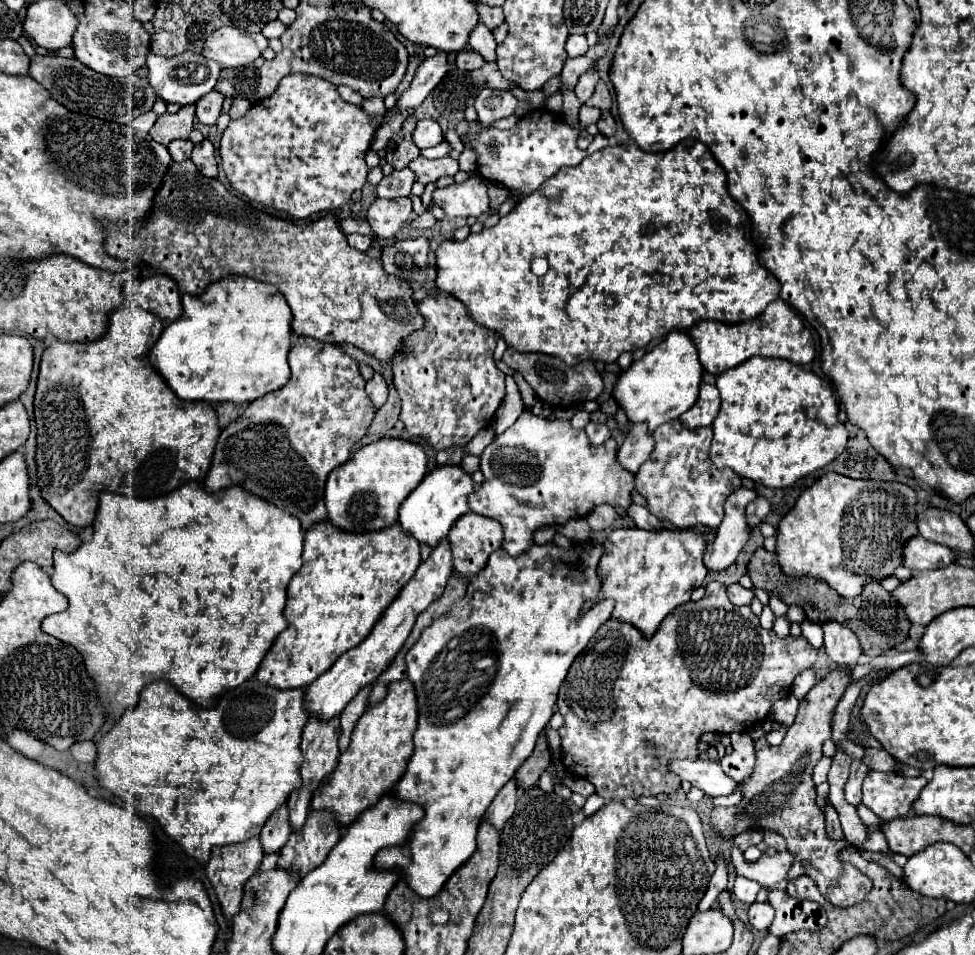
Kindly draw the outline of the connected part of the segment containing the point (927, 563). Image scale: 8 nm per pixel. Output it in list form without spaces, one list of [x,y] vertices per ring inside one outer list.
[[[914,536],[904,548],[904,566],[910,570],[938,570],[956,560],[952,548]]]

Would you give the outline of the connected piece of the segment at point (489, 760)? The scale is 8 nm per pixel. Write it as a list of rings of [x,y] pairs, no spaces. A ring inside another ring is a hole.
[[[554,542],[548,544],[548,550],[544,550],[544,546],[534,544],[530,550],[526,550],[524,554],[520,554],[516,558],[500,548],[490,556],[486,568],[468,584],[466,596],[462,600],[458,600],[450,612],[446,612],[444,616],[434,620],[422,632],[420,640],[408,650],[406,666],[408,666],[408,680],[414,684],[416,700],[418,700],[418,728],[414,732],[414,754],[408,760],[408,768],[406,768],[404,776],[392,788],[392,796],[422,806],[424,818],[412,826],[408,840],[402,846],[382,848],[374,858],[374,868],[376,870],[392,870],[392,872],[400,874],[408,882],[408,888],[412,892],[416,892],[420,898],[436,896],[440,892],[440,888],[444,886],[444,882],[456,872],[456,868],[460,868],[464,862],[468,862],[468,858],[476,852],[476,832],[478,832],[478,826],[482,822],[486,808],[492,804],[494,796],[504,788],[504,784],[514,778],[516,770],[524,764],[524,760],[532,754],[540,732],[548,726],[548,722],[554,714],[558,690],[560,690],[560,684],[564,682],[564,676],[568,674],[568,668],[572,666],[574,658],[586,648],[588,640],[596,634],[596,630],[610,618],[612,608],[614,608],[612,600],[592,602],[592,600],[596,600],[598,588],[600,588],[598,586],[600,580],[596,574],[596,566],[598,566],[600,556],[602,556],[602,548],[598,544],[588,544],[588,542],[574,546],[572,550],[562,550]],[[588,602],[592,602],[592,606],[586,610]]]

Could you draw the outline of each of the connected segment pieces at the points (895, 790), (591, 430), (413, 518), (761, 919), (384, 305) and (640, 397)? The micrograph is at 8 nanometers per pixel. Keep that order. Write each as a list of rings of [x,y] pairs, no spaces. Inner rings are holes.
[[[870,770],[862,784],[864,804],[886,822],[906,818],[924,786],[924,776],[908,778],[896,772]]]
[[[590,422],[586,428],[584,428],[588,440],[594,444],[594,446],[600,446],[604,444],[608,438],[610,438],[610,430],[604,426],[604,424],[594,424]]]
[[[460,466],[436,468],[400,506],[398,522],[402,526],[402,532],[414,536],[420,544],[428,544],[434,550],[442,540],[446,540],[448,530],[454,526],[454,522],[470,510],[466,498],[472,492],[472,486],[474,482],[470,474],[466,474]]]
[[[754,902],[748,908],[748,922],[754,930],[768,930],[772,924],[772,918],[774,918],[774,908],[768,902],[764,904]]]
[[[190,160],[182,164],[170,164],[166,180],[156,196],[154,212],[144,224],[144,230],[134,234],[132,246],[128,226],[112,228],[108,224],[106,252],[124,260],[148,262],[148,266],[160,274],[164,272],[170,276],[180,290],[196,296],[204,292],[210,282],[226,276],[248,276],[278,286],[292,310],[294,336],[308,336],[328,344],[354,344],[380,362],[396,358],[406,336],[424,328],[424,318],[412,300],[412,286],[404,284],[404,280],[396,280],[396,276],[388,276],[378,258],[356,252],[346,242],[346,234],[340,232],[332,214],[326,214],[310,224],[292,224],[282,218],[278,220],[262,210],[252,208],[248,202],[228,192],[218,180],[202,176]]]
[[[670,332],[654,350],[640,360],[634,360],[614,386],[614,400],[626,412],[632,424],[644,422],[652,434],[660,424],[678,418],[698,400],[698,386],[702,380],[702,364],[692,340],[682,332]]]

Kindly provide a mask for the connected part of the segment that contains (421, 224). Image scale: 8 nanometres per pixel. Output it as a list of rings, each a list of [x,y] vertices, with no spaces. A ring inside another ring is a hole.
[[[426,210],[424,214],[420,214],[420,216],[416,216],[414,220],[412,220],[412,228],[432,228],[436,224],[436,218]]]

